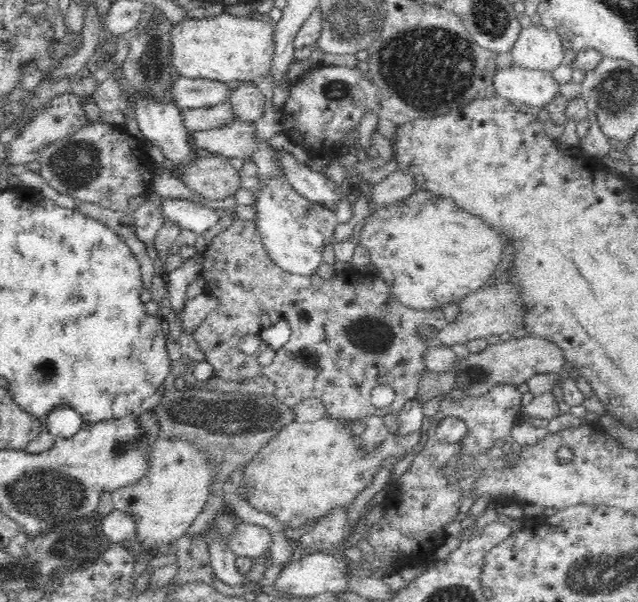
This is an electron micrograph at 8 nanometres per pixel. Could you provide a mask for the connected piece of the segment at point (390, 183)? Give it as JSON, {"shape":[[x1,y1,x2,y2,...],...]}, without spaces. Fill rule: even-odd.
{"shape":[[399,170,372,187,370,204,372,207,387,206,417,193,415,175]]}

